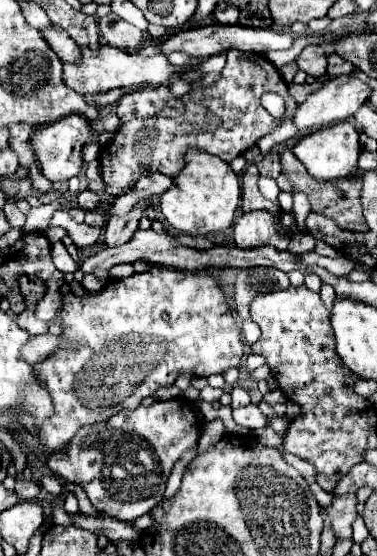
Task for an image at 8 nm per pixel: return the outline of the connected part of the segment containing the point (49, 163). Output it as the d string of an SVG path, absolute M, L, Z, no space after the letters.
M71 113L47 127L37 129L31 137L31 147L35 151L39 167L43 167L43 175L51 183L59 183L59 181L67 181L79 175L79 171L83 169L83 147L85 143L91 143L95 137L97 137L95 123L89 121L85 115Z

